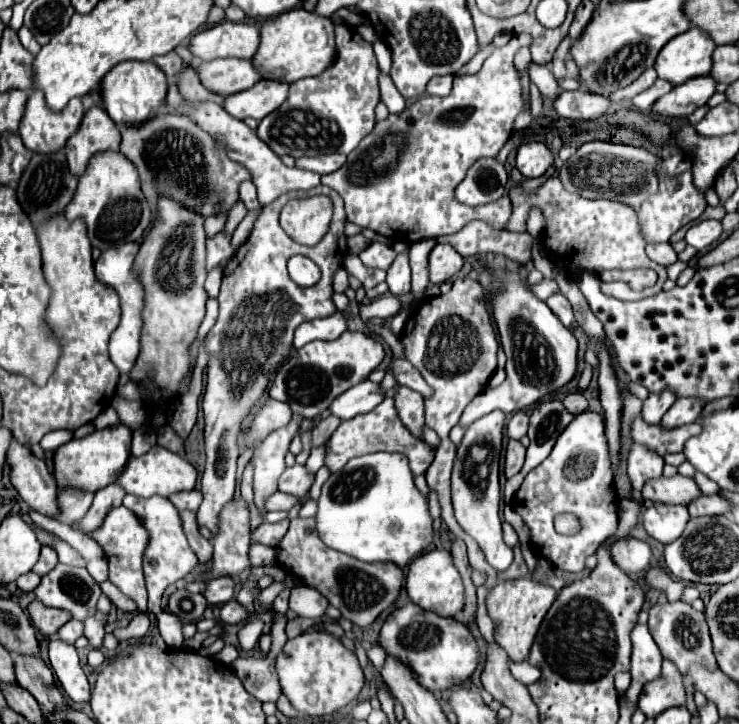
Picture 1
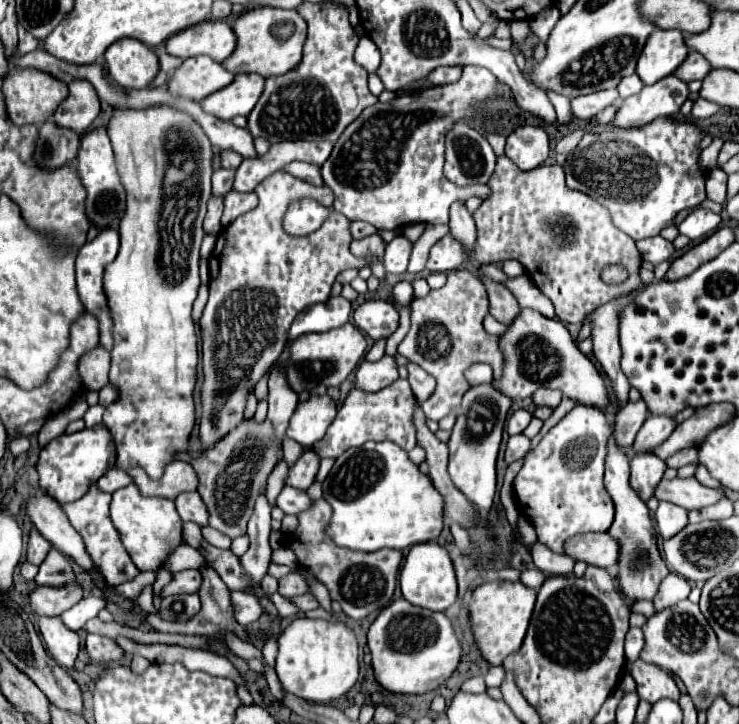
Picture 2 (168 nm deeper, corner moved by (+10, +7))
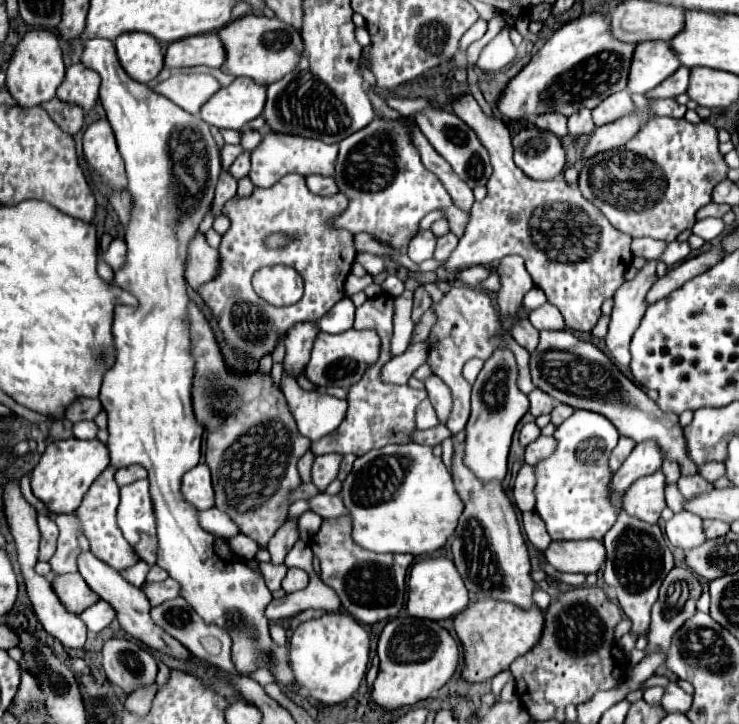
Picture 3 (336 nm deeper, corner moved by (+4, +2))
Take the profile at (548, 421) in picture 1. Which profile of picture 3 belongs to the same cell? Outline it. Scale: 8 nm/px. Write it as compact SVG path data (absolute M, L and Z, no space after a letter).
M556 403L556 407L554 407L552 413L550 413L550 419L552 419L552 423L558 427L558 425L562 425L564 419L568 419L568 415L570 415L572 411L574 411L574 409L568 407L568 405L564 405L564 403Z

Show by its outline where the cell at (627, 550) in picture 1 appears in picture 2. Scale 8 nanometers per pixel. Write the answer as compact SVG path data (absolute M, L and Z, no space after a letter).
M576 534L564 544L566 556L574 558L576 562L586 562L590 566L598 566L608 570L610 574L616 572L616 558L618 558L618 542L606 534Z

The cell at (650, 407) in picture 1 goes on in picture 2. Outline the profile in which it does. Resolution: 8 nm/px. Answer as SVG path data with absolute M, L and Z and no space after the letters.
M644 400L628 402L622 410L618 410L618 414L616 414L616 444L620 448L628 450L646 418L648 418L648 406Z

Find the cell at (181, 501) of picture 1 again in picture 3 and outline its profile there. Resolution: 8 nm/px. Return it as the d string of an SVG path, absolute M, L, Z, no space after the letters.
M216 507L198 511L198 523L204 531L208 531L220 539L228 539L238 533L238 527L234 523L230 523L230 519L226 515L222 515L222 511L218 511Z

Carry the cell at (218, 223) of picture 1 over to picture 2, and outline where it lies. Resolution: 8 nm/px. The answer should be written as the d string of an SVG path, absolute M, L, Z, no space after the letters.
M218 168L212 176L212 192L214 194L226 194L232 190L232 184L234 184L234 174L236 170L226 170L226 168Z

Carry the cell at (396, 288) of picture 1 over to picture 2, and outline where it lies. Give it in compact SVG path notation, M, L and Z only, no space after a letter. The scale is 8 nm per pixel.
M396 236L390 244L386 244L386 254L384 254L386 272L388 274L406 272L410 252L412 252L412 242L406 236Z

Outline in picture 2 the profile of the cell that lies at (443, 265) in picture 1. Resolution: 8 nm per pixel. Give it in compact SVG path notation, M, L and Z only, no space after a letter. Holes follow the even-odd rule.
M498 156L496 170L492 172L488 180L490 196L480 204L480 208L472 214L476 222L476 242L470 250L462 246L460 240L456 240L452 234L444 236L436 242L436 246L430 250L430 258L426 268L430 272L452 272L466 264L468 260L480 262L480 264L492 264L492 262L504 262L504 260L518 260L526 270L528 276L534 280L534 284L552 300L556 308L556 316L562 322L570 324L582 324L582 320L592 314L598 306L604 302L610 302L612 298L636 290L642 280L638 278L640 270L640 252L634 244L634 240L620 232L616 226L612 226L612 220L608 218L608 212L604 206L600 206L596 200L592 200L588 194L572 190L566 186L564 170L558 164L544 164L536 170L524 172L508 156ZM618 264L628 270L628 278L620 284L606 284L600 274L602 268Z

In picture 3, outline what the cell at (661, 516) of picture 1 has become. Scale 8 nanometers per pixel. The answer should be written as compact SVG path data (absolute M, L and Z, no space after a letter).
M688 511L674 513L674 517L666 521L666 535L674 547L684 551L698 547L706 539L702 531L702 519Z

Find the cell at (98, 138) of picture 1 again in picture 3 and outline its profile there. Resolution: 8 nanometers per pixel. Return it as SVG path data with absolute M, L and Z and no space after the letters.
M76 63L66 69L66 79L62 87L58 87L58 99L62 99L68 105L78 105L82 107L84 113L94 109L98 103L98 89L100 89L100 79L98 75L84 67L82 63Z

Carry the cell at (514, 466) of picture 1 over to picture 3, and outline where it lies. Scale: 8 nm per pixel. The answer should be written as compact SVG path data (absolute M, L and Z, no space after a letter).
M540 435L536 441L532 441L532 443L524 449L524 461L526 461L528 465L536 465L536 463L540 463L542 459L550 457L554 449L556 449L556 439L554 439L554 437L544 437L544 435Z

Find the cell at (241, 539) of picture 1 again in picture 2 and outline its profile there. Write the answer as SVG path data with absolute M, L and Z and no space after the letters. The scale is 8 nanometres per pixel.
M244 418L240 426L232 428L224 438L192 460L192 466L200 478L198 492L210 512L210 526L230 538L246 534L246 524L252 516L254 502L266 490L266 480L280 460L282 442L276 440L274 426L268 418L262 422L256 418Z

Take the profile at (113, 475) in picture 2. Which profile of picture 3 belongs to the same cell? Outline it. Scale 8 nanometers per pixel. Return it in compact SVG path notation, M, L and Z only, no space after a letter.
M130 465L130 467L118 469L116 475L114 475L114 479L116 479L116 483L120 487L124 487L124 485L130 485L130 483L134 483L138 479L146 479L146 469L140 467L140 465Z

